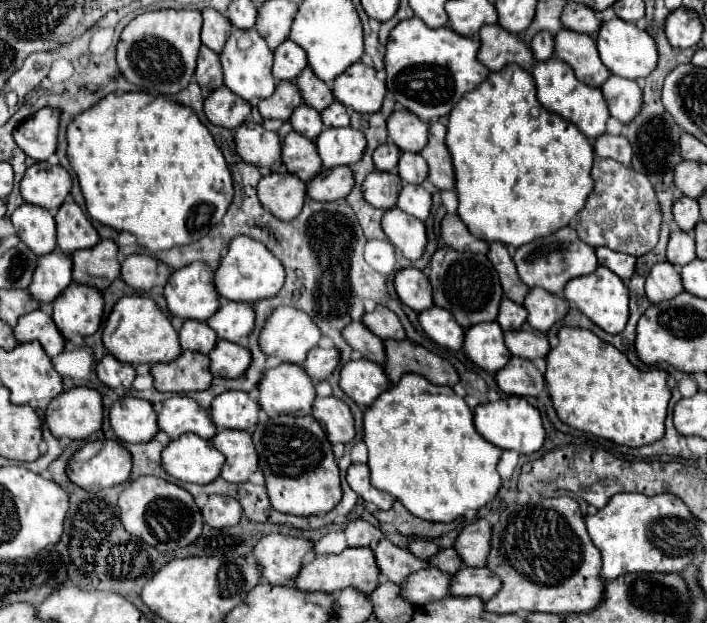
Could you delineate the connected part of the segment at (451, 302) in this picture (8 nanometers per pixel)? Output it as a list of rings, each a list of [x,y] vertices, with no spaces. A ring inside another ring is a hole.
[[[439,247],[431,257],[429,279],[433,285],[435,305],[453,313],[453,317],[463,329],[469,329],[471,325],[477,325],[483,321],[497,319],[499,303],[503,299],[503,289],[499,283],[499,275],[493,269],[487,255],[455,251],[453,247]]]

